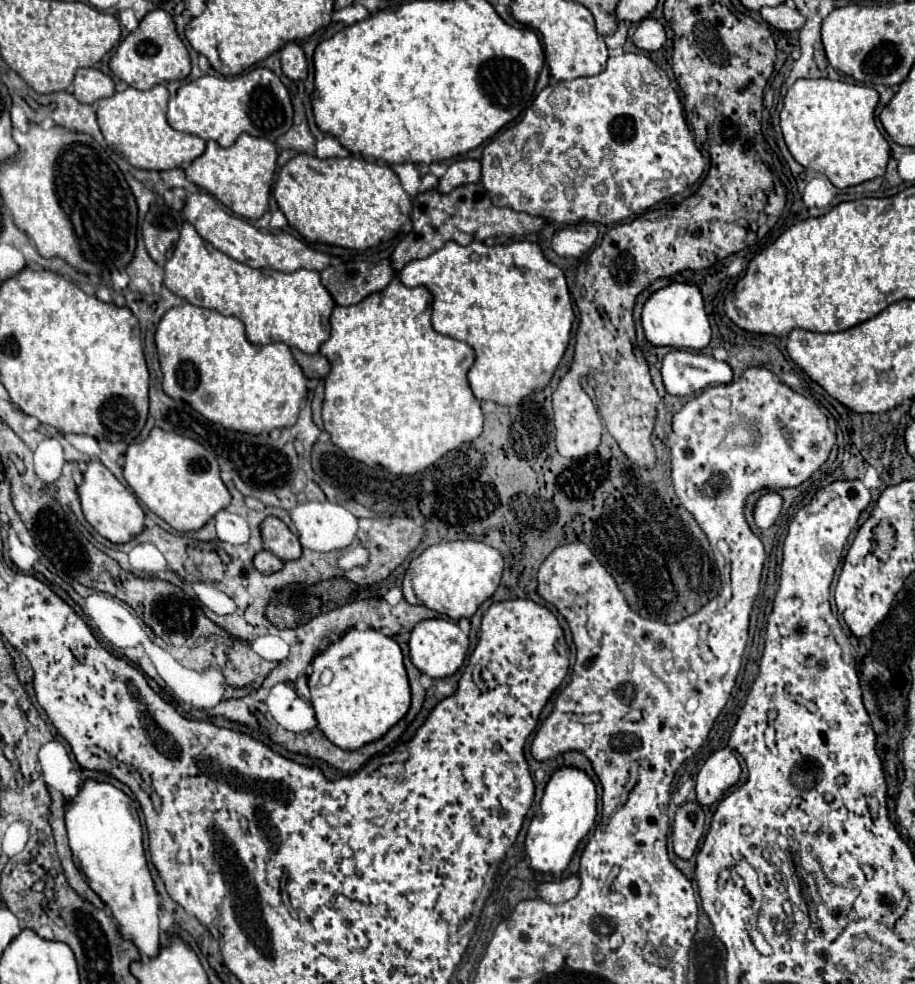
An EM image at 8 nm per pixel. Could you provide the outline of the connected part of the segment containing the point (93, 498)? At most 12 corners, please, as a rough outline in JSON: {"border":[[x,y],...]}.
{"border":[[102,462],[78,486],[84,518],[126,544],[144,530],[136,496]]}

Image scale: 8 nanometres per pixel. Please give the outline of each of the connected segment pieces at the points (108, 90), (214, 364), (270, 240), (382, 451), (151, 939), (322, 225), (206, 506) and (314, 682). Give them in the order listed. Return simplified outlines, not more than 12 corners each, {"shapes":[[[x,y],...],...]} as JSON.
{"shapes":[[[80,68],[72,88],[84,104],[114,94],[112,78]],[[188,302],[156,326],[162,390],[228,430],[294,426],[282,342]],[[206,192],[182,214],[204,240],[242,264],[296,272],[330,254],[286,232],[224,212]],[[394,278],[336,306],[324,430],[410,476],[482,432],[474,350]],[[84,780],[66,802],[74,864],[140,956],[160,904],[134,800]],[[294,156],[274,198],[306,243],[366,250],[412,198],[390,166]],[[152,428],[124,478],[178,532],[230,504],[216,454]],[[348,628],[312,660],[318,728],[344,750],[410,708],[400,646]]]}

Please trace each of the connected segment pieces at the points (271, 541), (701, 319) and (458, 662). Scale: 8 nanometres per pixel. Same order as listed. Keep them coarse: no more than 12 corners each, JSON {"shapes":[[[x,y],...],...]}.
{"shapes":[[[276,516],[260,524],[264,550],[298,560],[298,536]],[[674,282],[642,308],[652,346],[702,350],[710,322],[694,284]],[[444,618],[416,624],[410,660],[430,678],[462,666],[468,636]]]}

